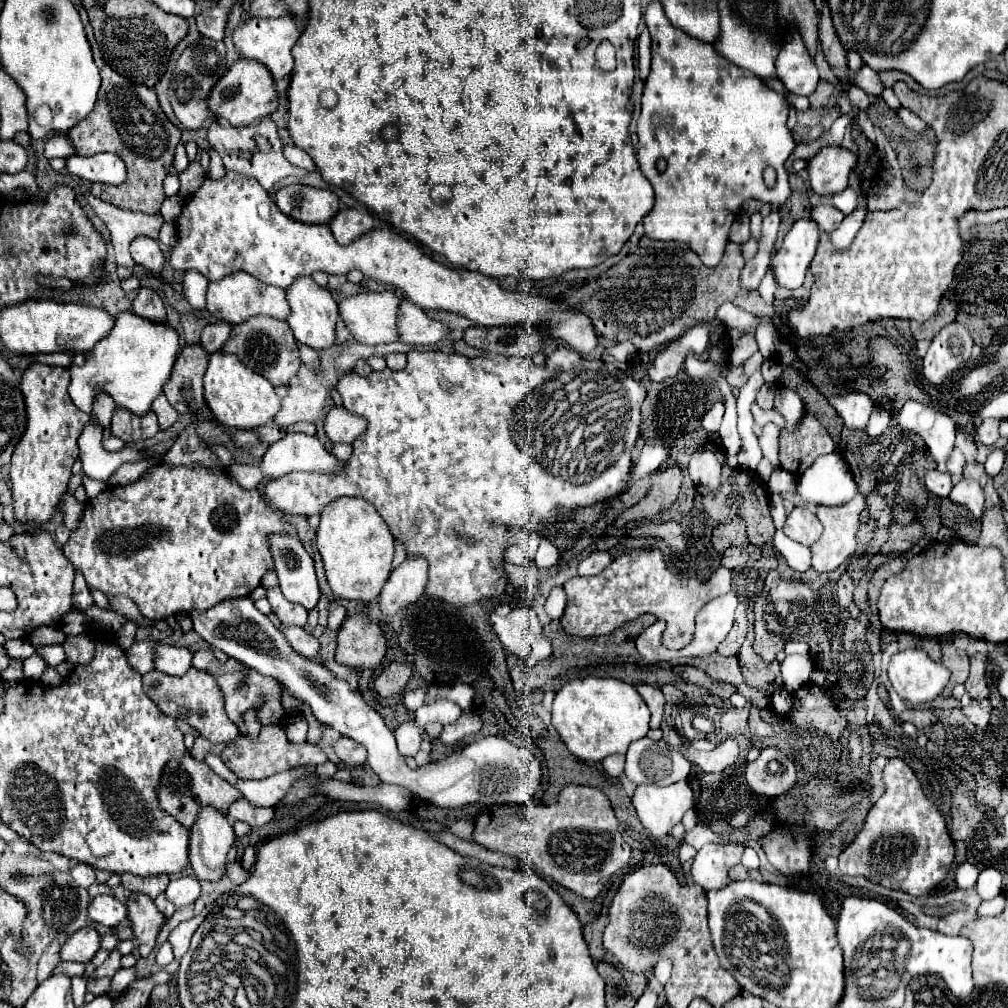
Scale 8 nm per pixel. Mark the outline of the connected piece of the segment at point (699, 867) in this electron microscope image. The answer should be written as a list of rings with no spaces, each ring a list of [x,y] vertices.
[[[707,844],[693,858],[691,876],[705,890],[721,890],[729,884],[729,868],[741,862],[743,846],[729,844]]]

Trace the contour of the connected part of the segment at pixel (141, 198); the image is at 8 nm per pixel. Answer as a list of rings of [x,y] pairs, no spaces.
[[[99,46],[93,48],[93,56],[95,62],[103,62],[103,82],[99,88],[99,98],[95,102],[93,112],[63,136],[67,136],[67,140],[71,142],[75,154],[89,156],[97,152],[113,152],[121,160],[125,160],[127,180],[119,186],[95,182],[91,186],[91,194],[95,198],[101,198],[131,212],[135,210],[143,214],[159,214],[161,204],[165,200],[163,170],[167,174],[173,164],[173,154],[175,146],[181,140],[181,132],[167,120],[151,88],[129,82],[127,78],[119,76],[111,66],[105,64]]]

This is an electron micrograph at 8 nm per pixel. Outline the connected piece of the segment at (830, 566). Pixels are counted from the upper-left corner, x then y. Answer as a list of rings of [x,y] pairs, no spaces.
[[[857,494],[849,504],[837,506],[837,508],[817,508],[817,518],[823,522],[825,530],[823,536],[811,546],[811,558],[813,558],[813,568],[817,572],[831,572],[839,568],[845,560],[849,560],[855,550],[857,550],[857,526],[859,526],[859,512],[865,510],[865,498]]]

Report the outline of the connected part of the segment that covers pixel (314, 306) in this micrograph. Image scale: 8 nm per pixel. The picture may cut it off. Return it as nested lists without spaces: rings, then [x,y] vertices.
[[[303,276],[295,280],[287,290],[287,302],[291,308],[291,314],[287,318],[287,324],[291,326],[295,338],[315,350],[323,350],[335,344],[335,322],[337,322],[337,302],[333,300],[331,292],[327,288],[321,288],[313,282],[311,276]]]

